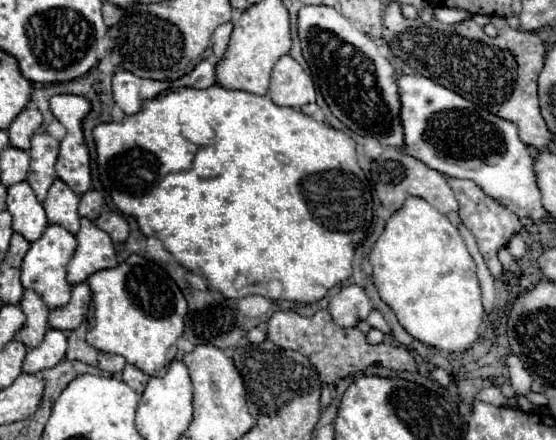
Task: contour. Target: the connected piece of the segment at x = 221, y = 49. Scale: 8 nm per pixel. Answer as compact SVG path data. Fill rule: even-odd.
M222 24L220 28L214 30L212 34L212 50L214 50L214 56L220 60L226 52L226 46L228 46L228 40L230 40L230 34L232 34L232 24Z

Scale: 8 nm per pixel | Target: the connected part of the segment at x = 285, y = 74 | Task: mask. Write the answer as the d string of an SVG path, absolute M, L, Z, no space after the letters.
M282 56L272 72L268 96L280 106L300 108L316 100L314 82L292 56Z

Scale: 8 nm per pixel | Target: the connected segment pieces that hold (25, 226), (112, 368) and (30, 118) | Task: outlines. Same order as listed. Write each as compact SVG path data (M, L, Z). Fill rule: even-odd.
M18 182L8 188L6 210L12 214L12 230L22 234L28 242L36 242L48 222L42 204L36 200L28 182Z
M102 354L98 366L100 366L100 370L106 370L110 374L118 374L126 366L126 360L122 356L118 356L118 354Z
M34 106L24 108L8 128L10 146L28 152L30 150L30 138L40 126L42 126L42 114L38 112L38 108L34 108Z

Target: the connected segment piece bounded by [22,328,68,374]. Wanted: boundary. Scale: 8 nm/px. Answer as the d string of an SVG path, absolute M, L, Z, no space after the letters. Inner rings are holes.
M48 330L42 344L32 348L24 360L24 372L26 374L38 374L46 368L54 368L60 360L64 360L66 354L66 336L60 330Z

